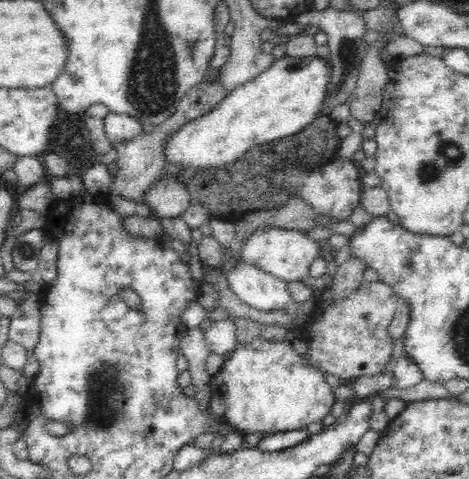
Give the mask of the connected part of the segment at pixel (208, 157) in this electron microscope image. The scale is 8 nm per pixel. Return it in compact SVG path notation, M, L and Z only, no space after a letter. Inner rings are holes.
M285 54L283 58L274 59L264 72L255 76L250 82L231 90L214 110L188 122L172 136L168 136L166 150L164 150L166 165L176 165L180 170L192 167L195 169L216 167L217 169L225 167L228 162L234 162L238 156L242 156L246 150L250 150L258 144L301 132L313 122L320 114L320 110L324 108L328 84L330 84L330 64L325 57L314 55L298 58Z

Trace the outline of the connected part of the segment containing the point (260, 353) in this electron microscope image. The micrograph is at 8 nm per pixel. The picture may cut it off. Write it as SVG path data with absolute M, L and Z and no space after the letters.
M259 336L244 346L236 346L236 350L220 366L220 370L211 376L209 388L212 410L214 415L221 417L228 426L243 436L260 432L265 437L274 432L306 429L308 424L322 421L330 414L336 402L333 388L326 383L324 376L324 373L306 363L303 356L298 355L289 343L272 342Z

